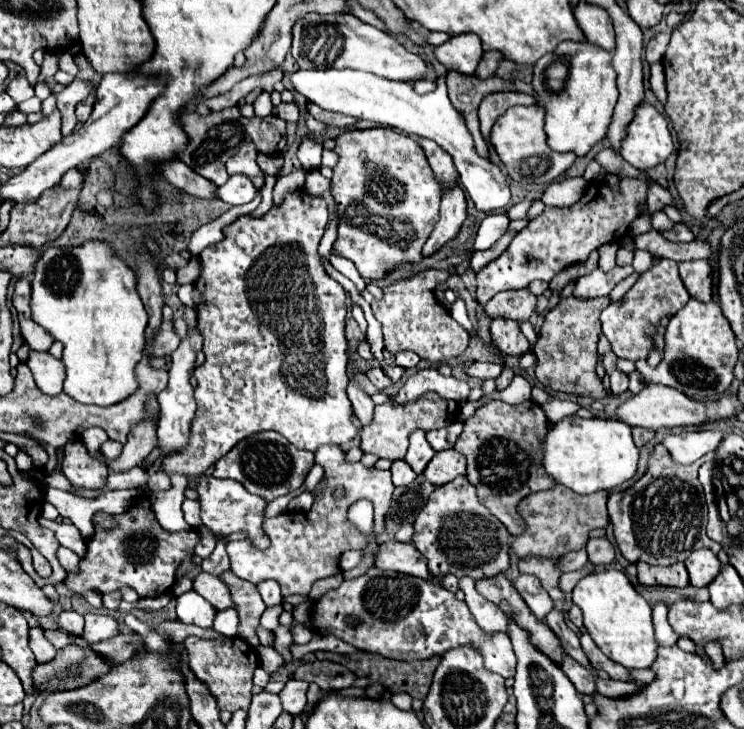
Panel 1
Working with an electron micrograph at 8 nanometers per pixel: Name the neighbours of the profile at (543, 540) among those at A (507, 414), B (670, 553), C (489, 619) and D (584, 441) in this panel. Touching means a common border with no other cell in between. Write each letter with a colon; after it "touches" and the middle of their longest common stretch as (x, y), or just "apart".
A: touches (520, 513)
B: touches (607, 509)
C: apart
D: touches (580, 493)

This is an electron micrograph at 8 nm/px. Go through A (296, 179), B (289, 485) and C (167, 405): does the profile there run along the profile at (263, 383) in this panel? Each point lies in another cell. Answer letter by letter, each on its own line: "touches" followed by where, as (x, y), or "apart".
A: touches (286, 194)
B: touches (257, 433)
C: touches (190, 425)

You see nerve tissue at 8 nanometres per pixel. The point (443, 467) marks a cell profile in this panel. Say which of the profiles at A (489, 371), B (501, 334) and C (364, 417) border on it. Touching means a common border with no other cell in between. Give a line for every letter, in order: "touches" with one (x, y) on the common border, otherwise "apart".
A: apart
B: apart
C: apart

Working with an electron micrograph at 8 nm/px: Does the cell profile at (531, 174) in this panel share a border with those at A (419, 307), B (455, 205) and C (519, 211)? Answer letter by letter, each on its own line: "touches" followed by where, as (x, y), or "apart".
A: apart
B: apart
C: apart

